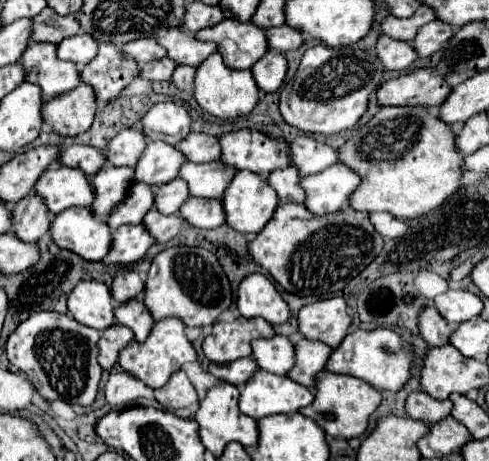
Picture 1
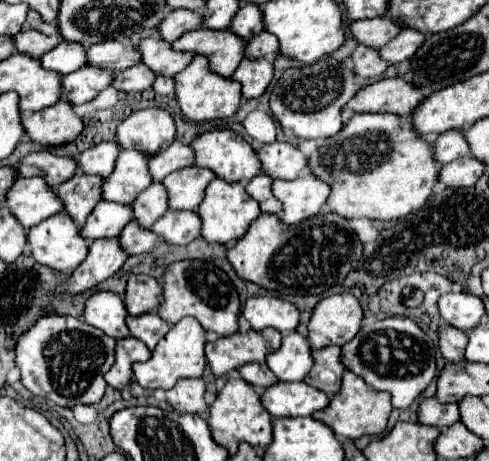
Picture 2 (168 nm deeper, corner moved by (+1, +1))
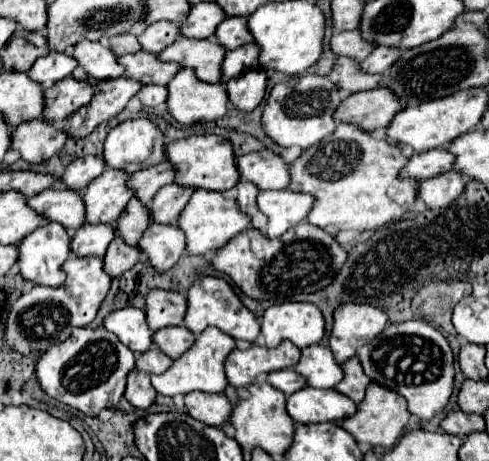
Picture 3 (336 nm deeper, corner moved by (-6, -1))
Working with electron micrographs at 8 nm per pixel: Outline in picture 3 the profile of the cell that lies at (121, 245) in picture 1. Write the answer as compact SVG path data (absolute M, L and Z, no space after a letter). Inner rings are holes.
M69 256L67 264L63 264L63 270L67 272L67 278L61 286L57 286L57 288L33 286L9 310L7 344L11 348L15 348L17 352L37 356L37 354L45 352L51 344L65 340L71 334L71 328L87 326L95 318L101 302L105 300L105 296L111 288L111 280L113 280L103 268L103 258Z

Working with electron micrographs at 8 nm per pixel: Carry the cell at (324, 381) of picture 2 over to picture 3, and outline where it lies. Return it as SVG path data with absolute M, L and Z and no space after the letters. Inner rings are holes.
M357 356L349 358L347 362L343 362L341 370L343 370L343 380L335 386L335 390L341 392L341 394L345 394L345 396L349 396L351 400L355 400L359 404L363 400L365 388L367 388L367 384L371 380L367 380L367 376L365 376L365 372L363 372Z

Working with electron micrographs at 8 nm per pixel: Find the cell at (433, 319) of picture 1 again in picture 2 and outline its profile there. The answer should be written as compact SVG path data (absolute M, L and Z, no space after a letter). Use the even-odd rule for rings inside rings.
M448 326L444 332L440 332L440 352L446 358L446 362L452 364L464 362L466 344L468 344L468 336L462 330Z

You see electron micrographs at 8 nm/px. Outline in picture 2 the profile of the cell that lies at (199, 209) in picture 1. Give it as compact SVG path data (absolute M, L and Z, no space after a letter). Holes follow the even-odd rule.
M166 212L160 216L150 230L160 236L166 244L172 246L186 246L190 244L200 232L200 218L196 212Z

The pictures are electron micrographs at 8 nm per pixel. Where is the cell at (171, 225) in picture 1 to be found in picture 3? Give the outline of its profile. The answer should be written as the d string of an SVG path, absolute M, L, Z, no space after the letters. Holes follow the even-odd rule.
M117 236L105 254L105 272L109 272L113 278L121 276L123 272L131 270L139 258L141 258L141 248L139 246L129 246L121 236Z

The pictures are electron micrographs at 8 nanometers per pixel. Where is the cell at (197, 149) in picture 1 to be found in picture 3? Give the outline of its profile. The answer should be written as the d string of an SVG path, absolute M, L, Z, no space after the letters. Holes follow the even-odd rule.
M163 162L163 164L133 172L129 178L129 186L135 188L135 196L139 200L143 200L143 204L149 204L153 200L155 192L161 186L171 184L173 180L175 180L175 168L171 168L171 164L167 164L167 162Z

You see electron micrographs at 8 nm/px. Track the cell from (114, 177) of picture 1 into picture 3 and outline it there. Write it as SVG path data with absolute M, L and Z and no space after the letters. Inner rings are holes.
M51 188L29 198L31 208L41 212L49 222L59 222L65 228L81 228L85 224L83 196L71 188Z

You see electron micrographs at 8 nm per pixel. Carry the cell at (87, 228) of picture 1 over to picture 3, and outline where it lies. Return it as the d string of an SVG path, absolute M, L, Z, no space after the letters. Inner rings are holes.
M47 222L23 238L19 246L19 272L23 278L59 286L65 280L63 264L71 254L71 236L59 222Z

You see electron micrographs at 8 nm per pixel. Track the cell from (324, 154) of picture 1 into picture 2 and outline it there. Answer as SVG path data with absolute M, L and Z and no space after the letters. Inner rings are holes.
M272 142L256 150L262 172L274 180L294 180L306 168L306 156L286 142Z

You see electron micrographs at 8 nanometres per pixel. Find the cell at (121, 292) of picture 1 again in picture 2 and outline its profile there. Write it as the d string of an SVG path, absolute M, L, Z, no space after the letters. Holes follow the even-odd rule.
M138 274L130 276L126 288L126 310L130 316L142 316L158 310L162 302L162 286L156 278Z

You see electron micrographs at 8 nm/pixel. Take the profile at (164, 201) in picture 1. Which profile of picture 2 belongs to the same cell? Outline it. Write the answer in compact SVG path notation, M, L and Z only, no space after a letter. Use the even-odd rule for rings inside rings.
M162 184L148 186L148 190L136 196L132 208L134 208L134 220L140 226L150 228L152 222L156 222L156 218L160 218L168 210L168 198L164 186Z

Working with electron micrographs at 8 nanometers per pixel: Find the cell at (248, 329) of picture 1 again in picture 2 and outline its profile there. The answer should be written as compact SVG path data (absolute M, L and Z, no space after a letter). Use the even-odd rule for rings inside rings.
M262 330L248 334L232 334L228 338L218 338L216 342L206 344L206 358L216 378L238 370L250 362L264 362L268 354L280 348L282 334L278 330Z

